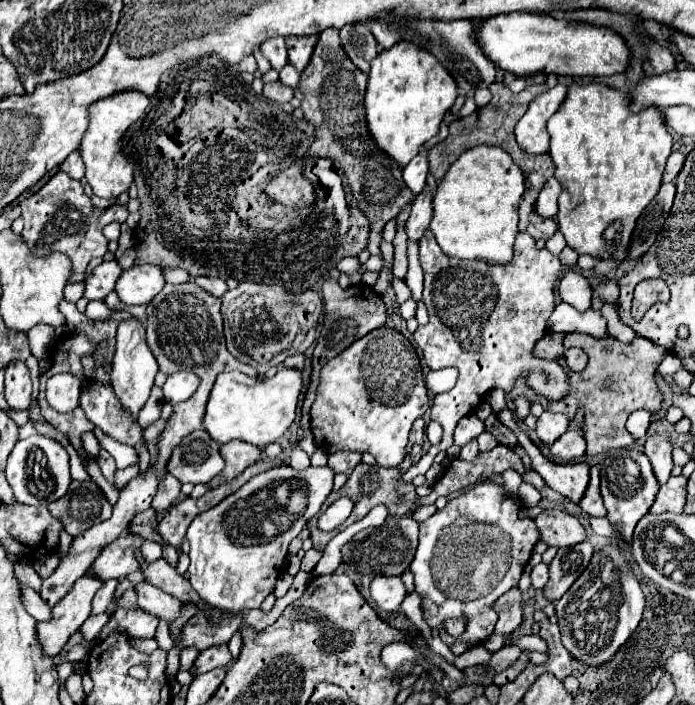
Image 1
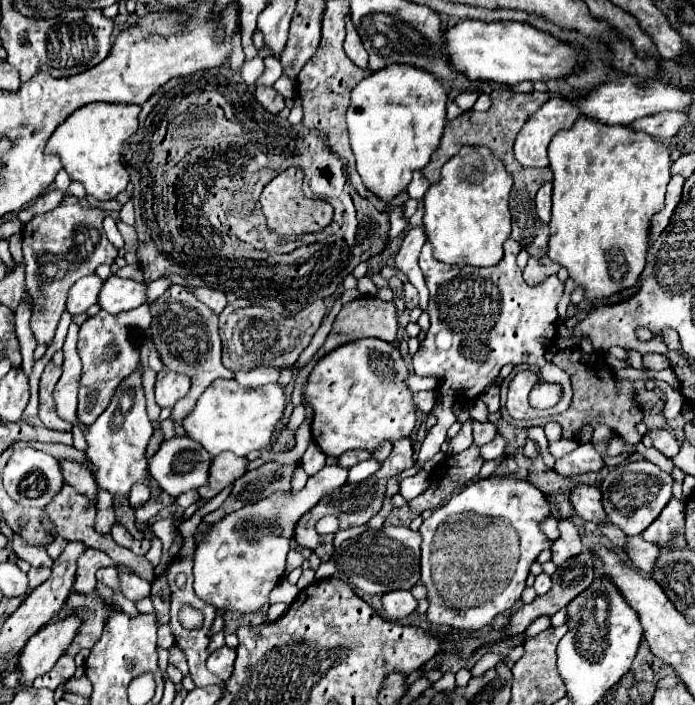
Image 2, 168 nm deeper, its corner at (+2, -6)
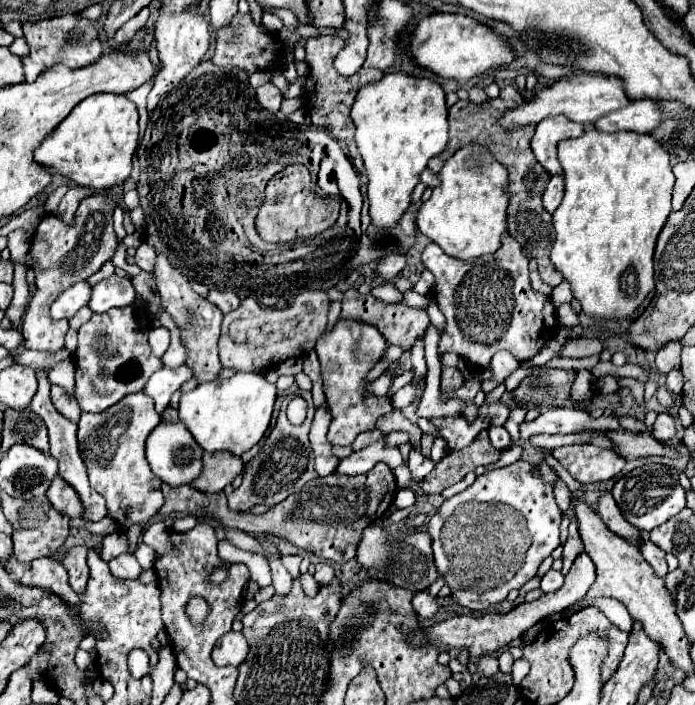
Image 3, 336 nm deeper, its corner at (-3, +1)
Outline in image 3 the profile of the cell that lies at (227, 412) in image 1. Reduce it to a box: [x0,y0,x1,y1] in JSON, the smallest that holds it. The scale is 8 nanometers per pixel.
[180,372,276,454]

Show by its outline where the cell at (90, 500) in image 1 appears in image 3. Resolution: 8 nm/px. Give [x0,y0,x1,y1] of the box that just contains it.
[46,476,84,518]

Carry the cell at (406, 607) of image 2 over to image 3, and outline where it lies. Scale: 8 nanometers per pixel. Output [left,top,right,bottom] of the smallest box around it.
[412,590,438,618]

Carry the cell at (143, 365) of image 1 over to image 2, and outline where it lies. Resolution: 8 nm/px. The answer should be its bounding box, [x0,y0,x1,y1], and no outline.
[85,367,153,497]

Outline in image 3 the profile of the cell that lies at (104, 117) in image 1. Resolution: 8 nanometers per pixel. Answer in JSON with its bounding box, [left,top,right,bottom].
[34,94,138,190]

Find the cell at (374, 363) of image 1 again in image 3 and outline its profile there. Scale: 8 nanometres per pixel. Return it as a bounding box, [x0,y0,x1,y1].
[316,320,394,446]

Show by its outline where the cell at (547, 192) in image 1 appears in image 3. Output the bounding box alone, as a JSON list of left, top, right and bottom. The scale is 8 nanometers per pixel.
[542,176,564,212]

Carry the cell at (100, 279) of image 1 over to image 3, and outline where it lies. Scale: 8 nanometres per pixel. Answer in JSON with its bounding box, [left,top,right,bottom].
[50,280,92,318]

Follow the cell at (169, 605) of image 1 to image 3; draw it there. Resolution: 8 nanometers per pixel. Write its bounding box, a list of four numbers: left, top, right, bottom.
[108,554,142,580]

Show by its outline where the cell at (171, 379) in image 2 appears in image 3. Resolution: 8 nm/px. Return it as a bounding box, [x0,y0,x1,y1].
[146,364,192,412]

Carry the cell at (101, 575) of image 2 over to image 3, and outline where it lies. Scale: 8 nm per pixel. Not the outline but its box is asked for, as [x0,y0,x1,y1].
[102,532,128,560]

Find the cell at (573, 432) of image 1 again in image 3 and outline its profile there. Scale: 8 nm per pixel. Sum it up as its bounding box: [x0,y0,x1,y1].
[552,446,626,484]

